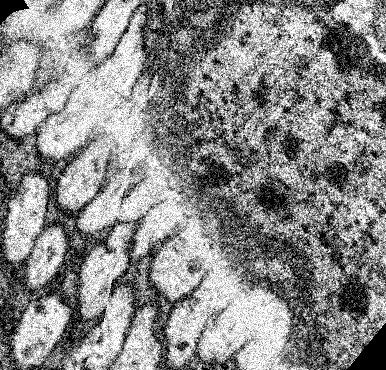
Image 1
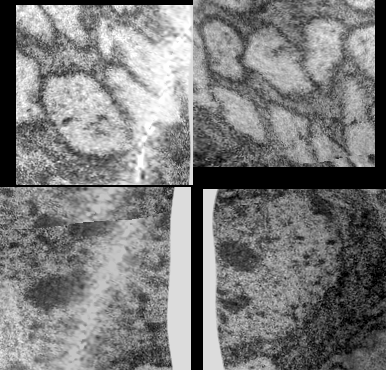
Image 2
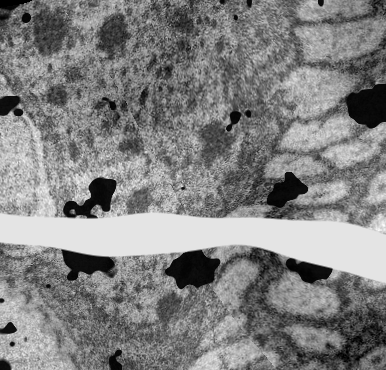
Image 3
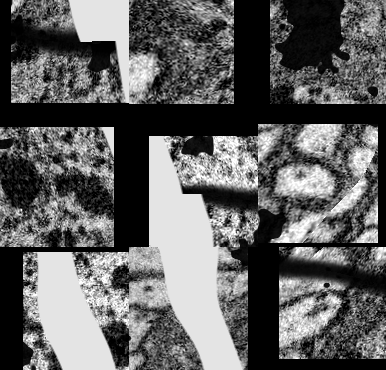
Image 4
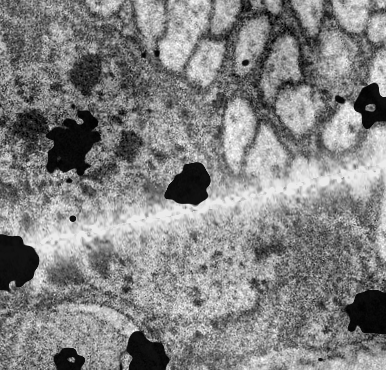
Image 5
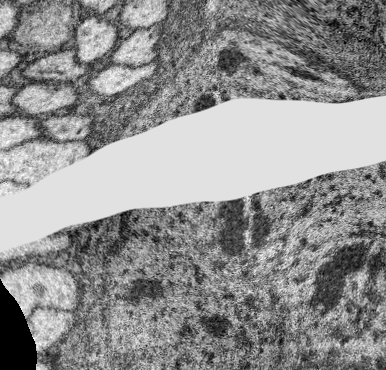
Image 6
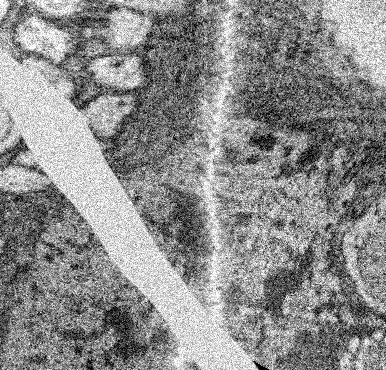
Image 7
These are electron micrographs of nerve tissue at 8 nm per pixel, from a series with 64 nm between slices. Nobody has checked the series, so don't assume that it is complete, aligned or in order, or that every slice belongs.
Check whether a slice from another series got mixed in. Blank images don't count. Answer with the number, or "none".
none

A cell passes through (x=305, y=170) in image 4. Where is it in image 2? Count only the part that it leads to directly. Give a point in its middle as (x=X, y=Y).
(x=324, y=48)

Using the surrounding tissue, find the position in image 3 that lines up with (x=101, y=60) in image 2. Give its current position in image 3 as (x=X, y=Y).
(x=338, y=122)

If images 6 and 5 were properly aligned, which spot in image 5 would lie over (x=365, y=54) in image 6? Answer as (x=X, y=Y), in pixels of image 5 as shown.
(x=288, y=324)

